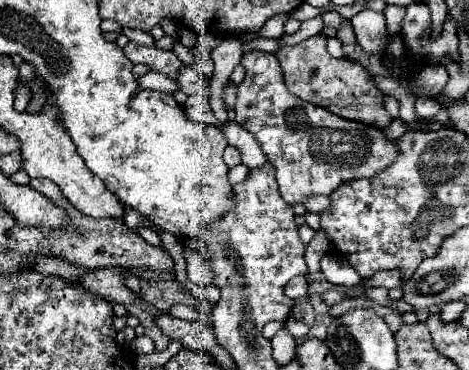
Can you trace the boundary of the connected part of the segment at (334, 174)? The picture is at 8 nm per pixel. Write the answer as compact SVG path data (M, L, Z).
M255 51L245 53L241 65L245 67L245 79L237 89L235 121L243 125L247 131L251 131L261 143L267 161L275 169L279 193L287 203L291 205L303 203L307 195L329 195L345 181L359 179L359 177L373 177L397 157L397 145L395 141L389 141L385 137L383 129L373 129L357 121L345 121L341 117L333 117L333 113L329 113L327 109L305 103L297 95L293 95L285 85L283 71L273 53L255 53Z

